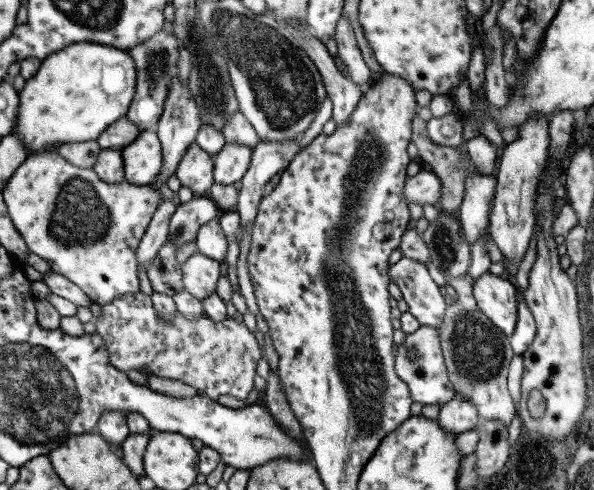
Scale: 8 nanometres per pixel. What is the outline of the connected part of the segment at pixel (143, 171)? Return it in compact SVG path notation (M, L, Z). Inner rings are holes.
M140 131L120 154L124 180L136 186L150 185L156 180L162 166L162 153L154 132Z

